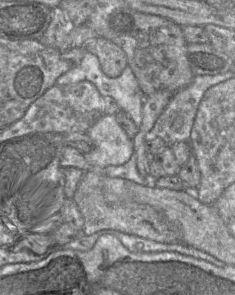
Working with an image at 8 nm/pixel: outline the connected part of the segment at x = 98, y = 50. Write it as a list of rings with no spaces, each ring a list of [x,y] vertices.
[[[97,37],[89,40],[84,48],[98,58],[101,70],[110,78],[120,76],[128,65],[125,52],[106,38]]]

